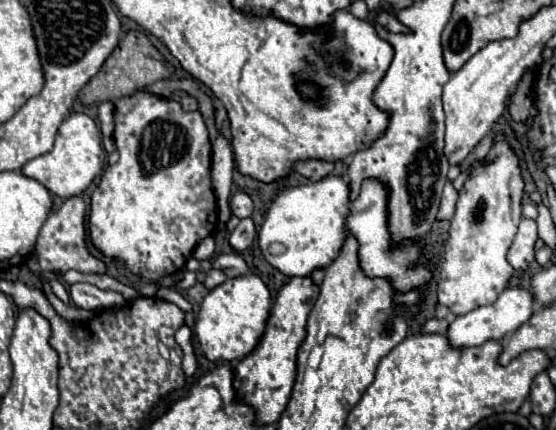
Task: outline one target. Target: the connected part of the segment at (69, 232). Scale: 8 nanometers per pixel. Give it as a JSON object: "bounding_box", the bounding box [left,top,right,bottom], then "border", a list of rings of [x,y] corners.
{"bounding_box":[27,197,105,273],"border":[[[69,197],[67,201],[63,201],[63,205],[57,211],[51,211],[51,215],[47,217],[47,221],[41,227],[39,237],[37,237],[37,257],[35,259],[29,259],[27,265],[29,265],[29,269],[33,273],[69,271],[69,269],[75,269],[79,273],[105,273],[105,265],[99,259],[95,259],[87,251],[87,245],[85,245],[85,201],[81,197]]]}

